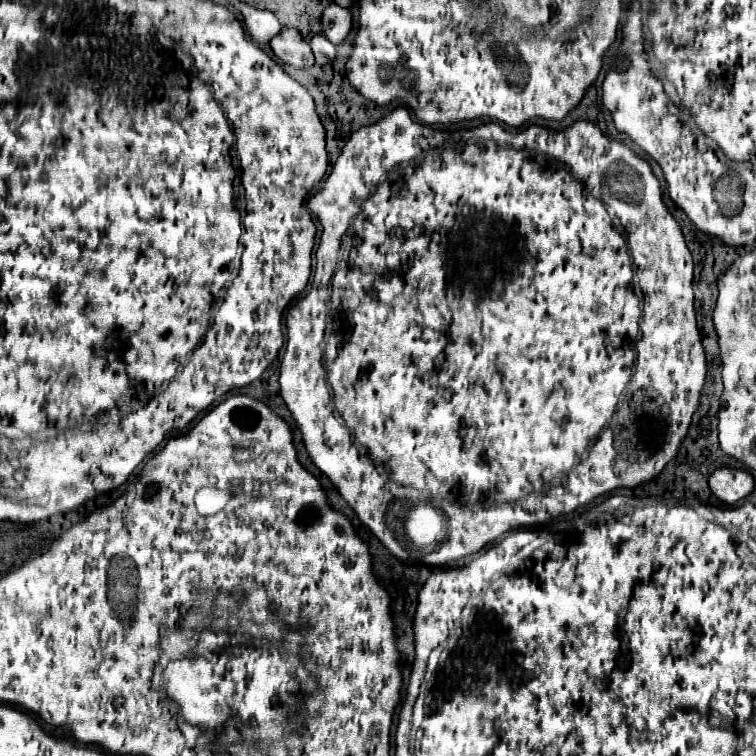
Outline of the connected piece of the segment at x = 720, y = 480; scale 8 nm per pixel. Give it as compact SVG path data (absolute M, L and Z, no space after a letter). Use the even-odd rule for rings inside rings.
M718 469L710 477L712 493L726 505L734 505L754 491L754 477L742 469Z

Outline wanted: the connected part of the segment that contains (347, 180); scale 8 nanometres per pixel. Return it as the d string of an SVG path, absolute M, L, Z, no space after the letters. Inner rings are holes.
M398 107L398 109L394 109L390 115L386 115L382 121L378 121L378 123L374 123L372 127L368 125L368 127L362 127L360 131L356 131L352 137L350 137L350 141L344 145L344 149L342 149L342 153L340 153L340 157L338 157L338 161L336 161L336 165L332 167L332 173L330 173L330 177L326 179L326 185L324 185L324 189L320 191L320 193L316 193L310 201L308 201L308 209L318 217L318 221L322 223L322 234L320 237L318 249L316 251L316 259L318 259L318 263L316 263L316 275L314 275L314 289L312 289L312 295L316 295L314 299L312 299L312 303L314 305L308 305L308 307L290 307L288 309L288 313L286 313L286 353L284 353L284 359L282 359L282 367L280 367L280 395L282 395L282 399L284 399L284 403L286 403L286 407L290 409L290 413L292 413L292 419L296 421L296 425L298 425L298 429L300 429L300 433L302 434L303 442L305 448L312 460L312 463L332 481L332 485L336 487L336 491L342 495L342 499L354 509L354 513L358 515L358 519L376 535L376 537L380 537L382 541L386 541L386 547L392 551L392 527L388 527L388 521L386 521L386 515L388 515L388 507L390 505L396 505L394 501L396 501L396 483L400 483L400 487L424 487L424 485L420 485L420 477L452 477L452 499L434 499L434 505L438 505L438 509L440 509L440 505L442 505L442 509L446 509L446 505L448 505L448 519L450 519L450 527L448 527L448 549L446 549L446 557L450 559L450 557L466 557L466 555L472 555L472 553L476 553L476 547L482 547L484 543L488 543L488 541L492 541L492 539L496 539L498 535L502 535L502 533L506 533L508 529L519 528L519 527L536 527L539 525L544 525L544 523L548 523L550 519L554 519L554 517L558 517L558 515L566 515L566 513L572 513L576 507L582 507L582 505L588 505L592 499L596 499L596 497L600 497L600 495L606 495L606 493L610 493L610 491L614 491L614 489L618 489L618 487L636 487L636 485L640 485L640 483L646 483L646 481L650 481L652 477L656 477L662 469L664 469L664 465L670 461L670 459L674 459L674 455L676 455L676 451L678 451L678 447L680 447L680 443L682 443L682 439L684 439L684 435L686 435L686 431L688 431L688 425L690 425L690 419L692 419L692 415L694 415L694 411L698 409L698 403L700 403L700 391L702 391L702 387L704 387L704 379L706 379L706 357L704 357L704 349L702 349L702 337L700 337L700 331L698 331L698 325L696 325L696 309L694 309L694 291L692 291L692 279L694 279L694 265L692 265L692 255L690 255L690 249L686 247L686 241L684 241L684 235L682 235L682 231L680 231L680 225L676 223L676 219L670 215L670 211L668 211L668 207L664 205L664 201L662 201L662 189L660 189L660 183L658 183L658 179L654 177L654 173L652 173L652 169L650 169L650 165L644 161L644 159L640 159L638 155L634 155L626 145L622 145L620 141L614 141L614 139L610 139L610 137L606 137L606 135L602 135L602 131L598 129L598 127L594 127L592 123L588 123L588 121L576 121L572 127L568 127L566 131L550 131L550 129L544 129L544 127L530 127L530 129L526 129L526 131L522 131L522 133L506 133L498 123L486 123L486 125L480 125L478 129L472 129L472 131L464 131L464 135L462 137L456 137L456 133L448 133L448 131L440 131L440 147L428 147L428 151L424 151L424 155L420 155L420 159L414 159L412 163L406 163L406 165L400 165L400 163L404 163L404 159L412 159L412 147L404 147L404 143L398 143L398 135L418 135L418 131L424 131L426 127L422 127L422 125L418 125L414 119L412 119L412 115L408 113L408 109L404 109L404 107ZM576 181L580 181L584 187L586 187L586 191L588 193L592 193L594 197L598 197L598 183L600 183L600 191L602 191L602 195L600 195L600 199L592 199L592 195L584 195L584 187L580 187L580 183L576 183ZM608 211L614 215L614 221L618 221L620 225L622 225L622 229L624 229L624 233L626 233L626 243L628 243L628 247L626 247L626 243L624 243L624 233L620 233L614 225L612 225L612 219L608 219ZM330 283L332 283L332 303L338 303L338 311L344 315L344 321L342 319L338 319L336 321L336 325L340 327L338 331L334 331L334 329L328 329L328 335L326 335L326 347L322 349L322 341L324 341L324 333L326 333L326 311L328 311L328 293L330 293ZM638 331L642 333L640 335L640 341L634 345L634 335L638 335ZM322 353L324 353L324 357L326 357L326 371L328 371L328 381L330 381L330 385L332 385L332 393L334 393L334 403L332 403L332 393L330 393L330 385L328 385L328 381L326 381L326 371L324 371L324 365L322 365ZM350 431L352 431L352 437L356 439L356 443L362 447L362 451L364 451L364 458L360 458L359 449L355 446L355 443L352 443L352 437L350 437Z

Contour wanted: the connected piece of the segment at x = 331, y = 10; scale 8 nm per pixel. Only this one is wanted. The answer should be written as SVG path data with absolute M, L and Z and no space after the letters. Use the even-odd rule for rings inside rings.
M332 3L322 11L322 33L330 43L340 45L350 33L350 29L352 29L352 15L348 9Z

